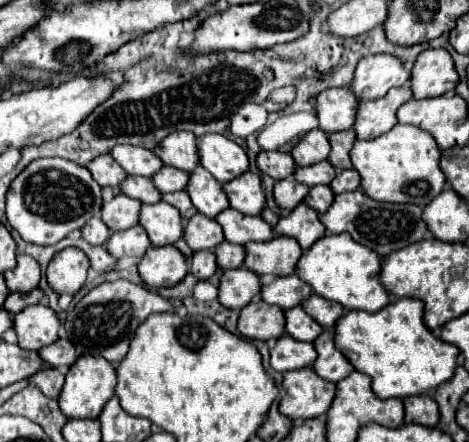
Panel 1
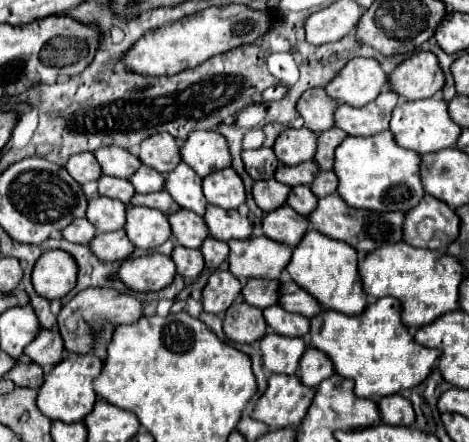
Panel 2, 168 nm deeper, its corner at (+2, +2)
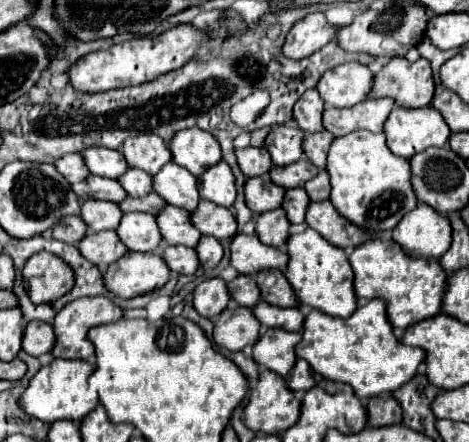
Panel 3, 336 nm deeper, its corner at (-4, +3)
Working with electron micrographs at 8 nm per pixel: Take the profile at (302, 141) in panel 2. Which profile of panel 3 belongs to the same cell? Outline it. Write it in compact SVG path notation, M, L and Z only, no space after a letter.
M274 126L268 132L262 148L268 150L274 166L288 166L290 162L302 158L302 138L304 132L298 128Z

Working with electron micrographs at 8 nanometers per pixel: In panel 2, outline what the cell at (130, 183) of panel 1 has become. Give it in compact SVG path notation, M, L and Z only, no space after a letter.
M108 175L98 179L98 191L100 191L100 195L120 199L124 203L132 201L132 197L136 195L136 189L132 187L132 183L128 179L116 179L116 177L108 177Z

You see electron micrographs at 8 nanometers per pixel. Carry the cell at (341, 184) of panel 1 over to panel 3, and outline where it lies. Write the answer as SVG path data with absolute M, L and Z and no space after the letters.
M320 170L316 178L312 178L312 180L308 180L304 184L304 190L306 190L306 194L308 194L308 198L312 202L328 200L328 196L330 196L330 180L326 178L326 172Z

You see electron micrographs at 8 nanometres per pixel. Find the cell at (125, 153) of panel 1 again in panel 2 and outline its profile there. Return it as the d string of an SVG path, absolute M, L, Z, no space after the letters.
M102 147L100 151L94 153L104 175L112 175L112 177L120 177L120 179L130 179L138 167L140 167L140 159L130 153L128 149L122 147Z

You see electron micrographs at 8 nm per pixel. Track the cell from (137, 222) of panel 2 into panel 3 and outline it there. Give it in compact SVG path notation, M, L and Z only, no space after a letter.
M144 212L124 214L118 228L118 238L132 252L154 252L160 246L160 234L156 226L156 218Z

